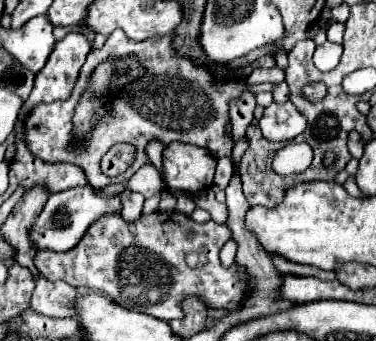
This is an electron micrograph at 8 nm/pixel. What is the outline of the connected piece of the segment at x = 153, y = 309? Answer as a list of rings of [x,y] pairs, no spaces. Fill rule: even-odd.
[[[119,212],[105,214],[101,220],[93,222],[81,242],[67,250],[67,252],[37,252],[35,256],[35,268],[51,282],[63,280],[75,288],[91,288],[99,290],[101,294],[109,296],[113,302],[127,310],[143,312],[149,316],[155,316],[159,320],[175,320],[183,318],[183,310],[179,308],[181,300],[185,296],[199,296],[205,300],[207,306],[223,308],[223,310],[235,310],[239,308],[239,302],[245,298],[245,274],[237,274],[237,268],[223,268],[219,262],[219,250],[229,240],[227,228],[223,224],[215,224],[213,220],[205,224],[197,224],[189,216],[181,212],[151,212],[145,216],[139,216],[139,220],[127,222]]]

